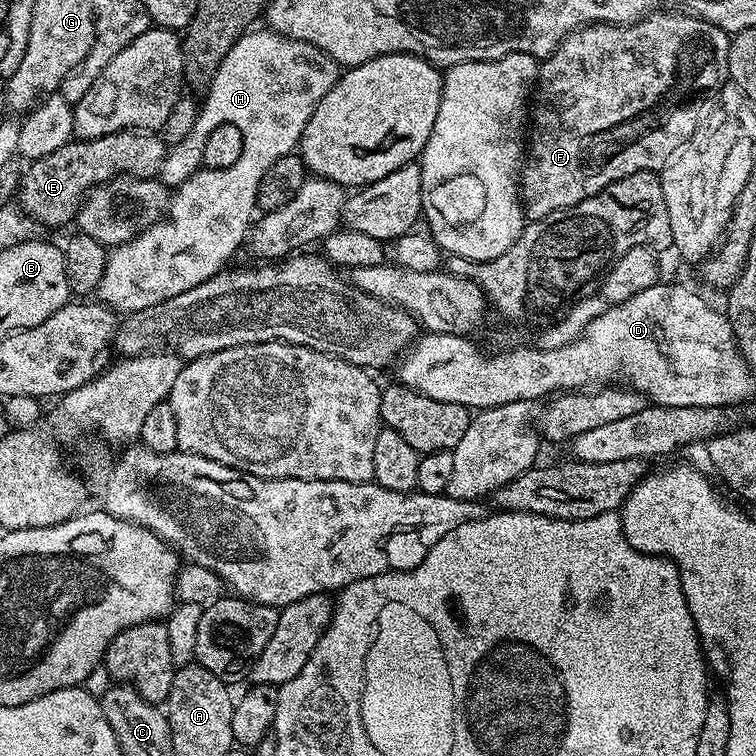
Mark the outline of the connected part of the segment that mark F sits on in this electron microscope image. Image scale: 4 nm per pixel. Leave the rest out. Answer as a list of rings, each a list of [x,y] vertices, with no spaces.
[[[653,10],[637,24],[585,24],[562,41],[540,64],[540,74],[534,89],[534,103],[530,108],[530,143],[526,148],[526,163],[522,168],[520,198],[525,217],[529,221],[541,220],[563,208],[574,206],[606,186],[639,172],[656,172],[685,142],[685,134],[691,133],[702,119],[700,107],[717,99],[718,93],[728,80],[728,41],[729,33],[706,22],[703,16],[688,12],[660,12]]]

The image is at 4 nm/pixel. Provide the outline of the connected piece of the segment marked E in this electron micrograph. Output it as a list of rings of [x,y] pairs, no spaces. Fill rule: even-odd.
[[[125,130],[93,140],[73,138],[66,146],[54,150],[54,154],[31,161],[28,169],[23,169],[18,189],[19,207],[45,229],[71,225],[81,202],[93,188],[116,176],[153,179],[158,175],[165,153],[163,139],[152,130]]]

